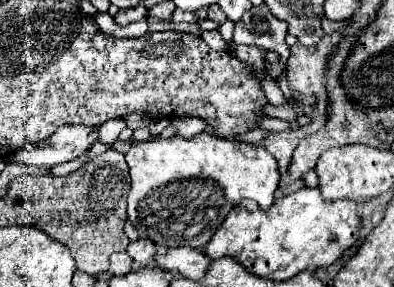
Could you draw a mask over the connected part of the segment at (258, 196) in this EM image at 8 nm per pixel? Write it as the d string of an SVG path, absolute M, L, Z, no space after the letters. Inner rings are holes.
M201 132L193 138L181 138L181 136L175 136L175 138L169 138L169 140L163 140L163 138L153 138L153 140L147 140L147 142L133 142L129 152L125 154L125 160L129 164L129 176L131 176L131 190L129 190L129 198L127 198L127 212L129 212L129 220L137 226L139 234L155 244L163 244L163 246L169 246L169 248L175 248L175 246L193 246L193 248L203 248L215 234L215 230L223 224L225 216L229 214L229 210L243 198L249 198L249 200L255 200L263 210L271 208L271 204L275 202L275 190L279 186L279 166L277 166L277 160L273 154L269 154L263 146L259 144L247 144L247 142L239 142L239 140L221 140L213 134L207 134L207 132Z

